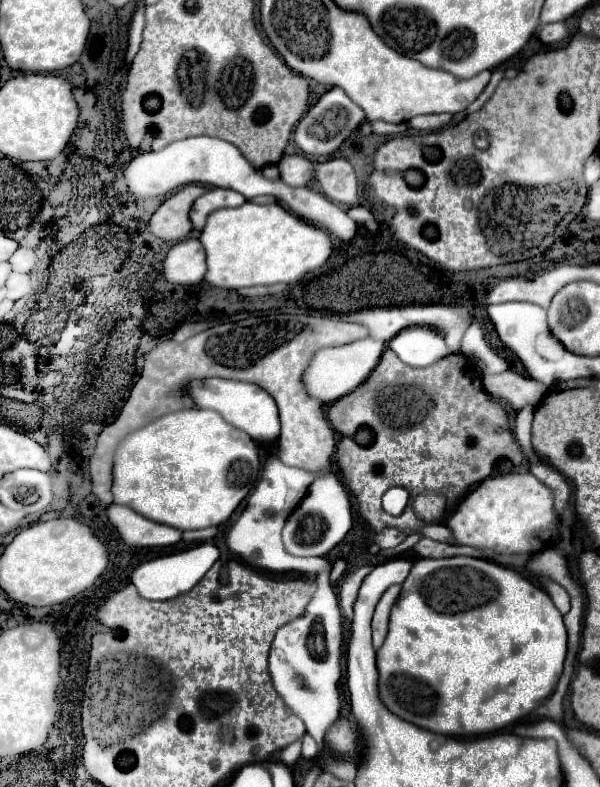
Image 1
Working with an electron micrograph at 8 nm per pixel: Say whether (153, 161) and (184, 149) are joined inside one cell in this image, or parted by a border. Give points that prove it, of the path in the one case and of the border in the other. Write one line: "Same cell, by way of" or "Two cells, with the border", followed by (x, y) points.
Same cell, by way of (168, 158)

